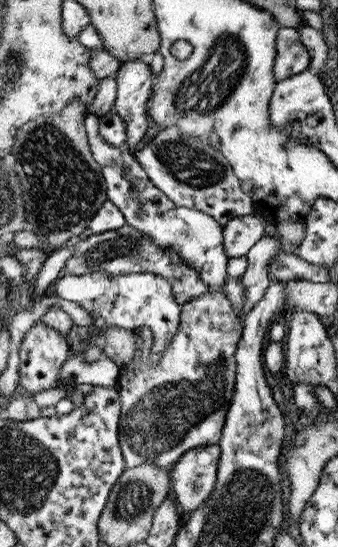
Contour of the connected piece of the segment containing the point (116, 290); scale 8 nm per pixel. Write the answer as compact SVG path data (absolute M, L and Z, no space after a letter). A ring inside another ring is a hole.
M96 271L80 276L62 275L50 287L54 295L77 302L92 318L93 325L105 330L117 326L133 330L146 326L153 332L152 365L158 365L162 352L176 334L181 317L181 305L177 303L171 284L162 276L152 273L132 273L112 276Z

